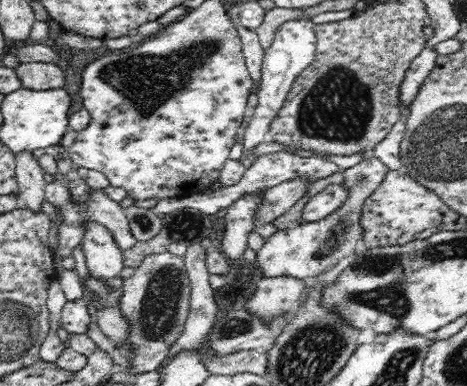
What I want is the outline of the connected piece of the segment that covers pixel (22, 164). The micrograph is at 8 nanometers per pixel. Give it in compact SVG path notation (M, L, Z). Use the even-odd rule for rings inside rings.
M33 152L16 153L16 179L19 186L17 197L21 205L29 214L42 215L40 205L49 178Z

